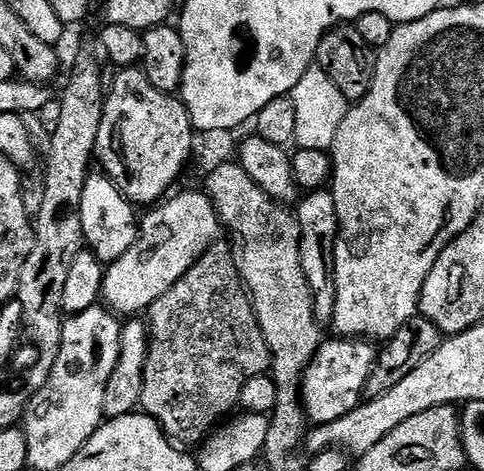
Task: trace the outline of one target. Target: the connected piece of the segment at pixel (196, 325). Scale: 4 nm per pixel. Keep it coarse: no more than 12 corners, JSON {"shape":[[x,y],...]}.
{"shape":[[229,242],[150,306],[141,410],[201,444],[270,371]]}

